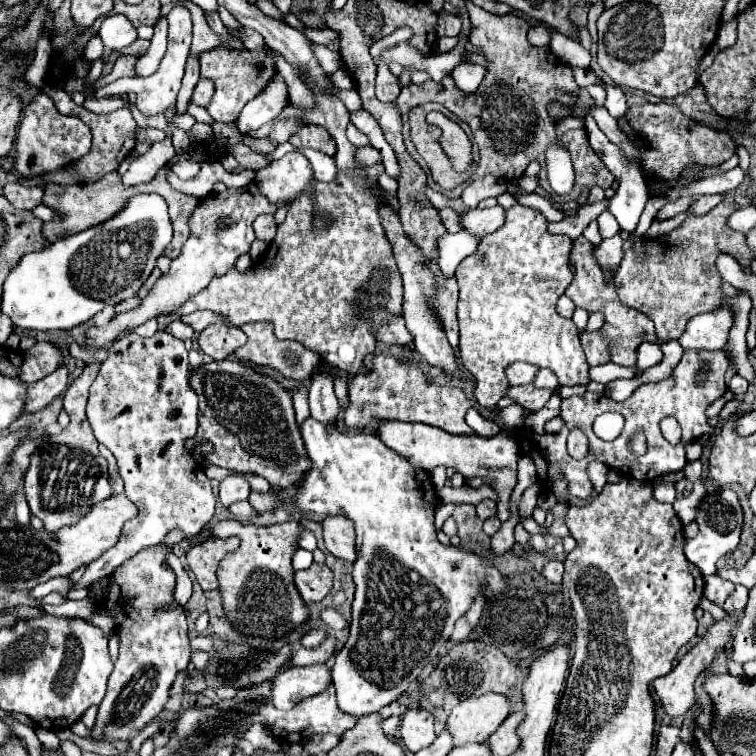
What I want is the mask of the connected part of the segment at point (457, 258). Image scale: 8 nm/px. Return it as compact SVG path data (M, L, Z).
M458 233L458 235L442 235L436 241L438 249L438 267L444 279L452 277L458 263L470 255L478 247L480 239L468 237L468 233Z

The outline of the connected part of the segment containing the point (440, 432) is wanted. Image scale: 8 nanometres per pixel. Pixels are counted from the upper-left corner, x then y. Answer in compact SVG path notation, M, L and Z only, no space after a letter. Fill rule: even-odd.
M380 421L376 429L378 437L402 457L406 457L414 467L432 471L438 465L454 467L464 477L486 477L494 485L492 489L500 495L496 516L501 522L510 517L510 493L516 485L516 463L518 463L518 443L508 433L500 433L492 439L480 435L452 435L444 429L424 425L424 423L402 423L402 421Z

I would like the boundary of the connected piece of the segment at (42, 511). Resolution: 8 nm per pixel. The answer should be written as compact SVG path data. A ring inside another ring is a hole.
M98 361L88 363L82 371L82 375L76 377L72 381L72 385L66 389L66 393L64 393L66 412L62 410L58 417L58 423L64 429L42 441L42 447L38 447L38 451L34 451L34 455L30 455L30 467L24 473L24 495L30 505L30 511L38 519L42 519L44 529L48 529L48 531L58 531L60 527L78 523L78 519L90 509L90 505L108 499L112 495L110 481L120 481L124 485L117 463L116 469L112 469L106 459L108 453L102 453L104 449L109 450L100 444L100 453L98 453L98 441L94 439L94 433L86 419L88 387L92 385L94 377L98 375L98 369L100 369Z

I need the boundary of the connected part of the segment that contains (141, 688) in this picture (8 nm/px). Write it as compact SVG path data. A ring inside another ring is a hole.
M158 543L154 547L142 549L138 555L134 555L122 567L118 567L110 575L110 591L106 594L106 602L104 603L92 603L92 599L88 597L84 601L66 601L58 607L56 605L42 605L44 613L56 615L56 617L82 617L84 619L84 617L102 609L110 611L114 615L114 621L116 621L116 627L118 627L116 633L120 635L120 655L118 655L114 671L108 679L108 693L106 693L104 701L100 703L100 713L98 713L96 725L92 729L94 739L104 739L108 743L128 741L130 735L134 735L144 725L148 725L164 709L166 701L170 699L168 691L170 691L172 681L176 679L176 673L180 669L186 669L186 665L190 661L190 639L188 639L188 631L186 631L186 613L184 613L184 609L178 607L178 605L170 605L168 609L158 609L160 605L170 603L172 595L174 595L176 575L166 563L166 557L168 557L170 551L172 551L172 545Z

